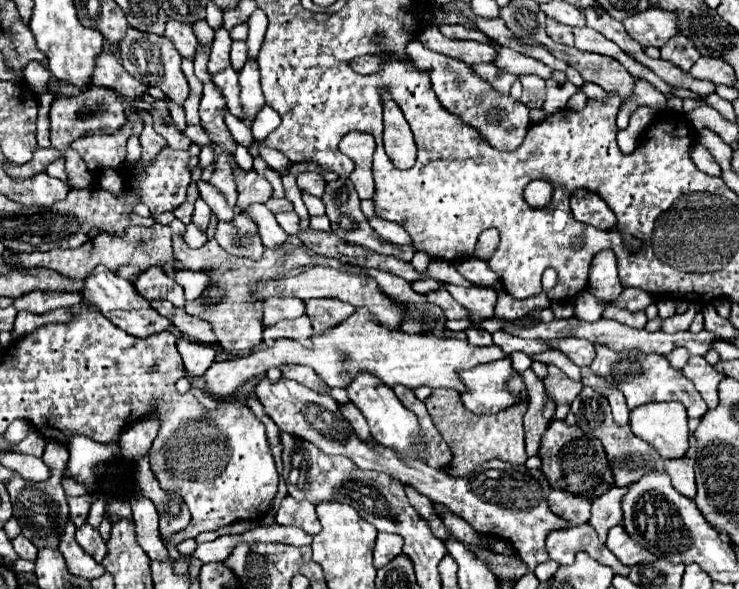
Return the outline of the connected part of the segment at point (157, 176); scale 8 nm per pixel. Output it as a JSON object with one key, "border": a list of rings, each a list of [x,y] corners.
{"border":[[[163,147],[163,151],[159,153],[159,159],[155,159],[151,165],[143,165],[143,161],[141,161],[133,167],[137,181],[139,181],[139,199],[141,199],[141,203],[145,203],[149,207],[151,215],[157,215],[163,211],[173,211],[175,207],[179,207],[185,201],[187,185],[191,183],[189,159],[191,159],[189,151],[175,151],[171,147]]]}

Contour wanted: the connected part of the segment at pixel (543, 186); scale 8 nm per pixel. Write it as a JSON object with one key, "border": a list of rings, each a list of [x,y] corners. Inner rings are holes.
{"border":[[[535,179],[525,187],[525,201],[535,209],[543,209],[551,201],[551,195],[553,195],[553,185],[541,179]]]}

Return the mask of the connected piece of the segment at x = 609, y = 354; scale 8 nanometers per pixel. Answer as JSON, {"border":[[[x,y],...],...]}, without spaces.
{"border":[[[597,345],[595,349],[597,349],[595,375],[603,377],[607,383],[611,383],[619,391],[623,391],[629,409],[651,403],[651,401],[679,401],[685,405],[689,417],[703,417],[703,413],[707,413],[707,405],[701,399],[695,385],[687,377],[683,377],[681,369],[673,369],[665,355],[655,355],[655,353],[645,355],[635,349],[617,353],[603,345]]]}

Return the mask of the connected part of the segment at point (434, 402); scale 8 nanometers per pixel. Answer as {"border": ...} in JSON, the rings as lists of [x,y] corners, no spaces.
{"border":[[[521,375],[511,377],[507,382],[511,392],[523,395],[525,399],[511,409],[503,409],[495,415],[475,415],[465,409],[459,391],[455,389],[435,389],[427,399],[427,411],[433,419],[433,425],[439,429],[441,437],[449,445],[453,459],[451,465],[445,469],[447,475],[451,477],[463,477],[469,471],[473,471],[477,465],[491,461],[491,459],[503,459],[507,463],[525,463],[527,453],[523,449],[523,413],[527,411],[527,389],[523,385]]]}

